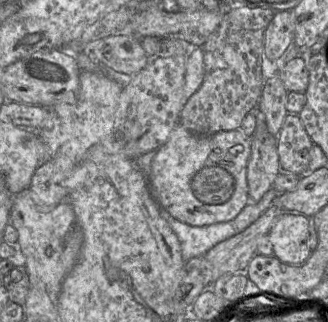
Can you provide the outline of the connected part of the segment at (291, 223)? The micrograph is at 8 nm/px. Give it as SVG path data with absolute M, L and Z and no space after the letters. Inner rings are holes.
M279 212L268 233L273 255L286 264L300 264L311 254L308 234L311 218Z

